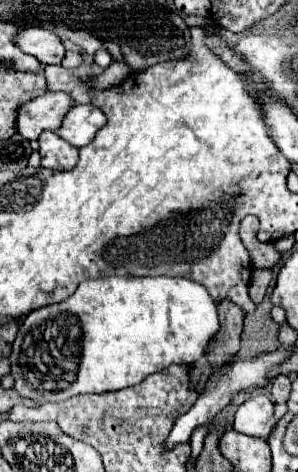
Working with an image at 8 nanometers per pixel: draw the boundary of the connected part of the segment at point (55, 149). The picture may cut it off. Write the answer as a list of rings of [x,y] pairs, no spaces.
[[[45,130],[39,136],[39,154],[41,154],[41,166],[55,168],[55,170],[71,170],[77,164],[79,150],[59,138],[55,132]]]

